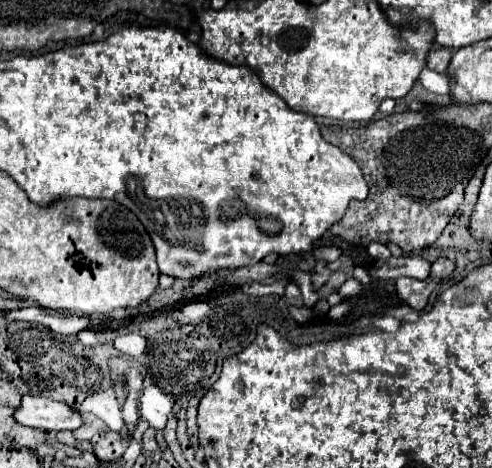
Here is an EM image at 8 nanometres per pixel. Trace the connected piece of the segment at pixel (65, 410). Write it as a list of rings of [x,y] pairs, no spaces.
[[[23,394],[13,418],[19,424],[39,430],[75,430],[83,424],[81,416],[65,402],[55,402],[45,396]]]

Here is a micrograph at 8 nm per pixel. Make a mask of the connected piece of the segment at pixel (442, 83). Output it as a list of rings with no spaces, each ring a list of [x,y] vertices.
[[[425,68],[419,74],[419,82],[429,92],[435,92],[435,94],[447,94],[449,92],[449,76],[447,74],[439,74],[439,72]]]

